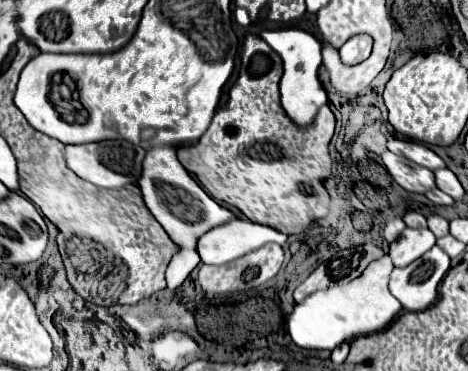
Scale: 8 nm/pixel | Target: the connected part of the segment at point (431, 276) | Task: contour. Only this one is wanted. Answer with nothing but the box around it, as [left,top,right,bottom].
[390,245,450,311]

